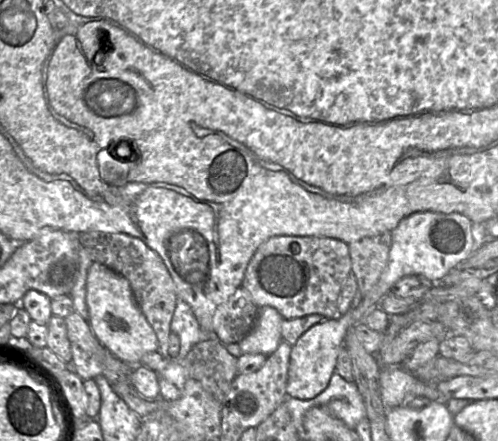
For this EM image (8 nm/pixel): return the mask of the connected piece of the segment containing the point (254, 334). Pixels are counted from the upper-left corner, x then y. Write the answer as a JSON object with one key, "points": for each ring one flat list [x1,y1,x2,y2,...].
{"points":[[271,306,258,307,255,324,239,342,242,354,271,355,283,341,281,336,281,314]]}

